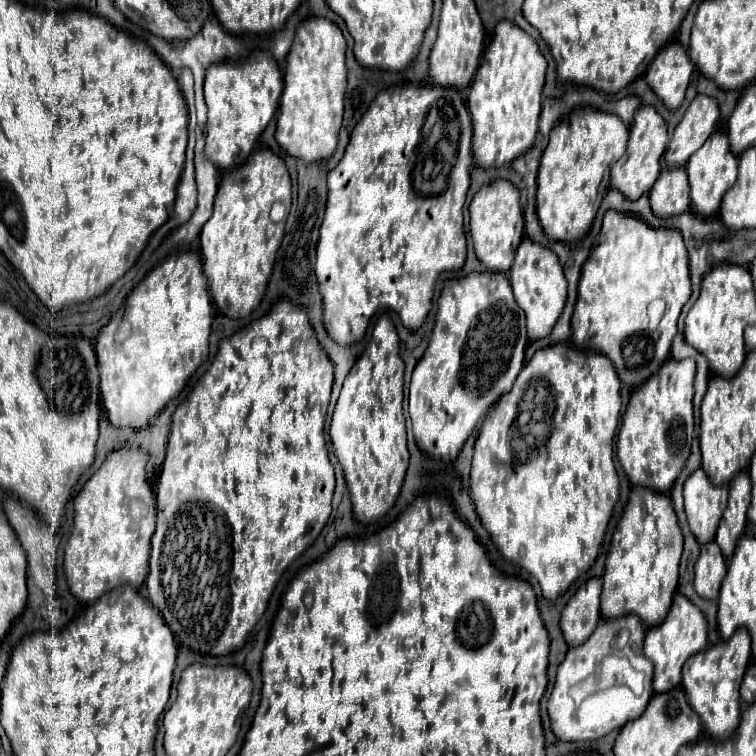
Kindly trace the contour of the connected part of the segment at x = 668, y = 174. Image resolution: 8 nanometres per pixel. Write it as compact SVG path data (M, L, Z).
M664 168L660 172L660 178L654 182L652 190L648 192L650 206L654 214L660 214L660 218L682 214L690 208L690 188L686 170L668 170Z

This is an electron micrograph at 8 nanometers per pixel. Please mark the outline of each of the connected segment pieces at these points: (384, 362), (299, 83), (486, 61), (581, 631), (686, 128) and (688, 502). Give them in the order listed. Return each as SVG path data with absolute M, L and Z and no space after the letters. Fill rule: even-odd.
M382 316L372 330L368 348L344 380L330 424L330 438L336 458L344 468L354 516L364 524L378 520L394 506L404 482L408 450L402 416L402 386L404 362L400 358L400 340L392 320Z
M328 18L304 20L296 34L286 58L284 92L280 98L276 140L294 158L316 162L334 154L338 144L338 130L344 114L346 92L346 40L340 28Z
M498 22L468 92L474 160L482 168L502 166L532 148L542 108L546 60L536 42L512 22Z
M590 578L574 592L574 596L564 606L560 628L568 646L582 644L594 632L600 620L600 592L602 580Z
M696 94L686 114L674 128L672 140L664 152L666 166L686 166L688 158L706 142L718 120L718 102L712 96Z
M698 468L684 484L684 506L692 534L700 544L714 538L722 512L726 510L728 488L714 486L710 478Z

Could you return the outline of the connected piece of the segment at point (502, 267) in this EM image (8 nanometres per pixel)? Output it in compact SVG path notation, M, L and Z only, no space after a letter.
M494 180L474 194L468 212L470 212L470 234L474 240L474 252L478 260L490 272L508 272L514 262L516 248L524 236L524 220L518 188L508 180Z

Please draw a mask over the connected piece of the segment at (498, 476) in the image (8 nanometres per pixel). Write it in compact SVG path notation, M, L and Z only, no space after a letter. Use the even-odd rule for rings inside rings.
M560 342L556 346L546 346L546 348L538 350L532 356L532 360L524 366L514 388L508 394L504 394L500 398L500 402L502 402L502 406L496 404L486 414L480 434L476 438L476 444L474 444L474 458L472 458L472 472L470 472L470 494L476 504L478 518L482 520L484 528L492 536L500 554L506 560L528 570L538 580L544 598L556 600L580 574L584 574L594 564L600 544L602 544L602 538L604 538L604 532L606 532L606 526L608 526L608 520L612 516L612 508L618 500L618 476L616 476L616 468L614 468L614 460L612 460L612 446L614 446L614 434L618 428L618 418L620 418L620 408L622 408L620 380L616 376L612 362L604 354L592 352L592 350L580 350L580 348L570 346L568 342Z

